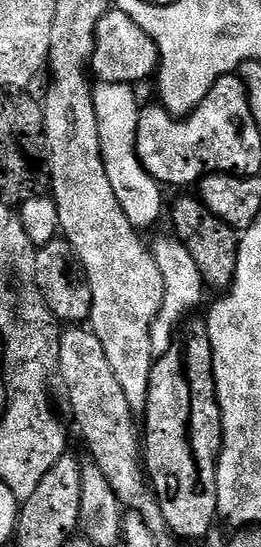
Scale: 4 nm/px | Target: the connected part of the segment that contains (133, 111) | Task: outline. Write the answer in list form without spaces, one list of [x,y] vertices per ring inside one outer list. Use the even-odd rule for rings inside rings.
[[[105,85],[95,86],[92,98],[94,99],[94,115],[98,115],[98,135],[102,143],[102,159],[106,163],[106,175],[110,175],[110,183],[114,183],[114,191],[122,203],[122,211],[126,211],[126,219],[138,231],[145,231],[160,217],[160,212],[165,212],[164,193],[160,182],[154,180],[142,167],[142,163],[136,154],[136,132],[138,131],[138,119],[140,118],[141,102],[136,102],[137,90],[130,85]]]

